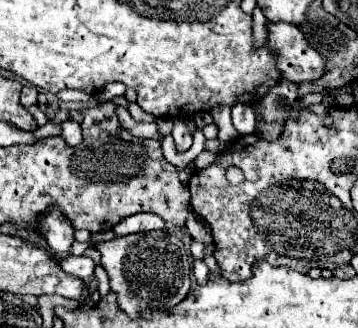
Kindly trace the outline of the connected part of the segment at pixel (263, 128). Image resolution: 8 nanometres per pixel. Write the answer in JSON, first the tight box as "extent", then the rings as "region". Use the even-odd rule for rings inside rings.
{"extent":[256,122,282,142],"region":[[[258,122],[258,128],[256,128],[256,134],[268,142],[276,142],[282,134],[282,124],[264,124],[264,122]]]}

